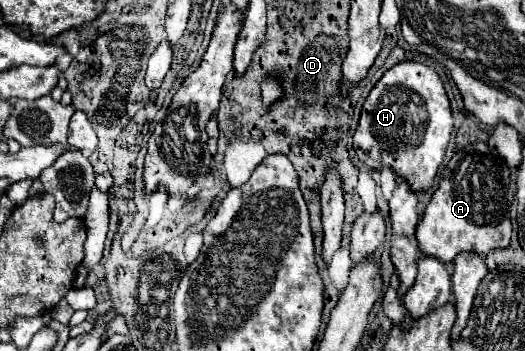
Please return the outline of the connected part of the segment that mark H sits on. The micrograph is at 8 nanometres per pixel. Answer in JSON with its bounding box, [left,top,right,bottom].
[354,62,450,192]

